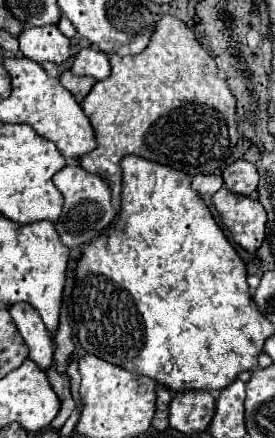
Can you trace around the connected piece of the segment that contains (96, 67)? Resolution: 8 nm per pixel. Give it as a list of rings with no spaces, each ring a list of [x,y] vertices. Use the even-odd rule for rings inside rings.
[[[91,46],[83,48],[79,52],[79,56],[75,58],[71,72],[77,76],[93,76],[97,80],[103,80],[111,74],[109,58],[107,58],[107,54],[99,52],[97,48],[91,48]]]

